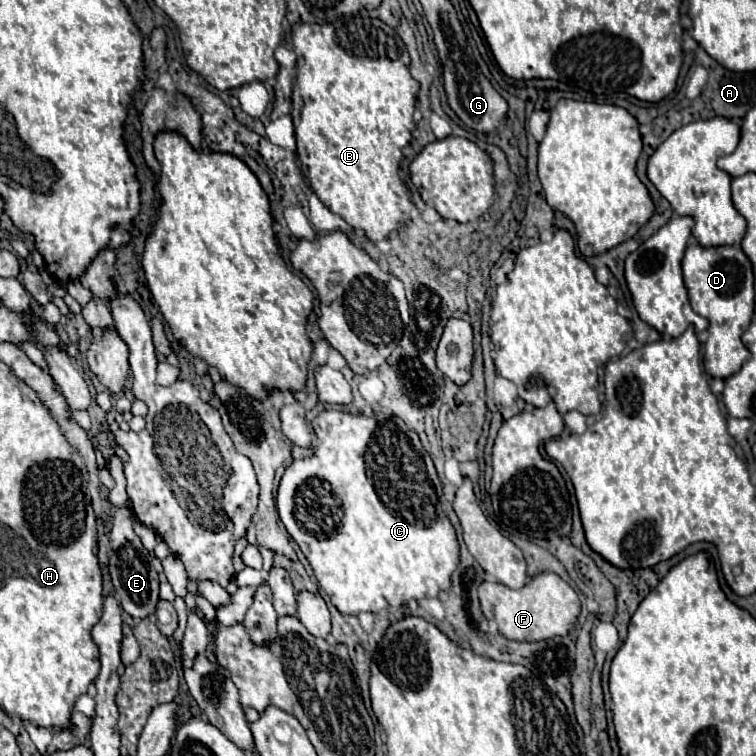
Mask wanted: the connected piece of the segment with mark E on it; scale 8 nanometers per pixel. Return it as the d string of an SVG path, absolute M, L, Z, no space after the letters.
M98 430L96 440L98 440L98 446L100 446L104 458L108 460L108 470L110 470L110 474L114 478L114 488L110 488L108 496L106 496L106 500L116 508L116 514L114 514L114 520L112 520L112 530L110 530L110 544L112 544L112 550L110 550L110 576L112 576L112 584L114 584L116 596L120 598L120 606L122 606L124 612L128 612L134 620L148 618L154 612L156 604L158 604L158 572L150 564L152 554L142 546L140 538L132 530L132 512L128 508L124 466L122 466L120 458L116 456L116 452L114 452L114 448L110 444L108 432Z

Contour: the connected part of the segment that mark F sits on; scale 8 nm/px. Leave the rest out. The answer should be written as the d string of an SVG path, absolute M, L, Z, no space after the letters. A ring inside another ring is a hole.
M540 572L530 576L528 582L518 590L512 590L498 582L482 582L478 588L478 600L482 614L498 626L498 632L518 642L566 636L580 614L578 594L568 582L552 572Z

